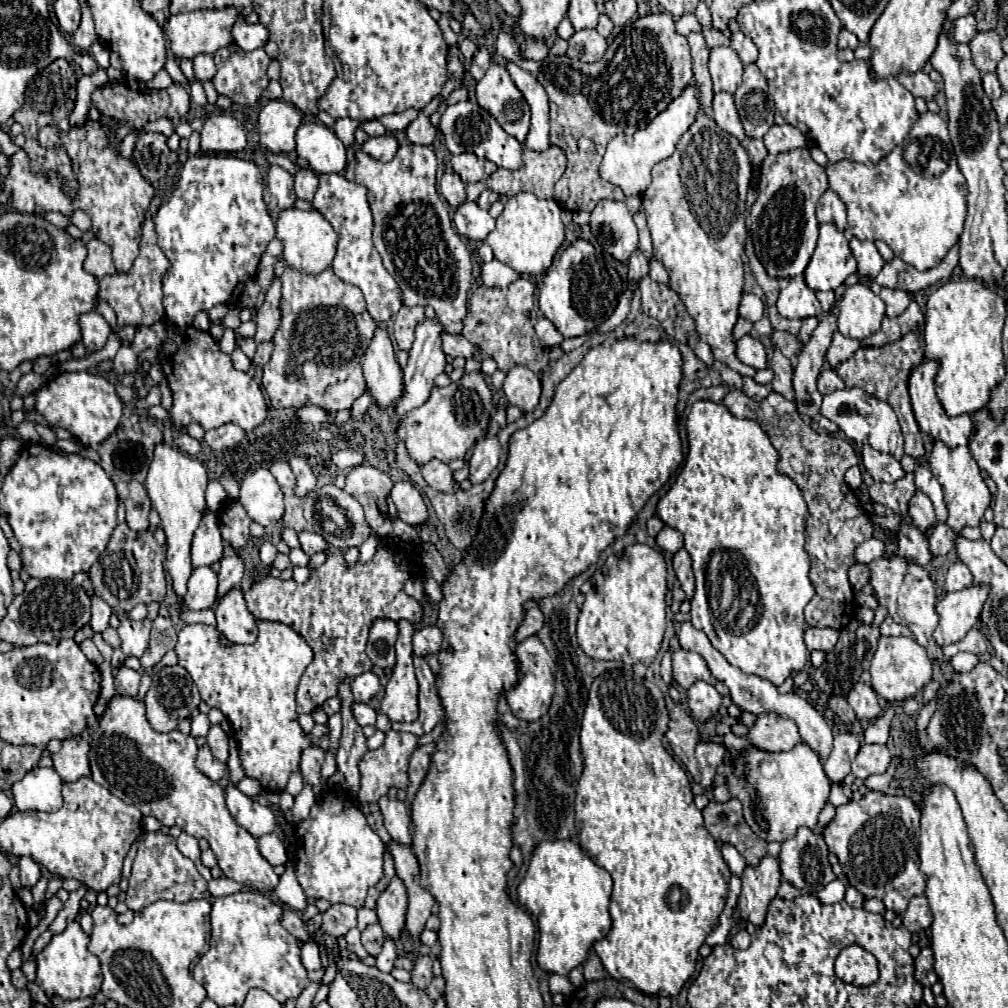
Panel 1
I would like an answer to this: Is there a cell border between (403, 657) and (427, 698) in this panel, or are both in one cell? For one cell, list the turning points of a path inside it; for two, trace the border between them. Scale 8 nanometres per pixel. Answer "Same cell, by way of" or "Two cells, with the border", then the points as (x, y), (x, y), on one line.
Two cells, with the border (394, 723), (411, 723), (416, 721), (416, 719), (419, 717), (419, 705), (417, 704), (419, 683), (416, 677), (413, 655)

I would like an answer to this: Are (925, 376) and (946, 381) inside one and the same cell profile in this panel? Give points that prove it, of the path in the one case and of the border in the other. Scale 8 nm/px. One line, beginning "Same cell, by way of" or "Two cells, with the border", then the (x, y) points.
Two cells, with the border (924, 355), (930, 359), (937, 359), (940, 362), (940, 368), (936, 377), (936, 393), (944, 409)

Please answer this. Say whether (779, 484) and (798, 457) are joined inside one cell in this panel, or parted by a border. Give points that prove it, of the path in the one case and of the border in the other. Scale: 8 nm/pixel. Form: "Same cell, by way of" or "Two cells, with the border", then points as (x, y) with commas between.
Two cells, with the border (766, 435), (770, 438), (774, 449), (776, 449), (779, 455), (777, 472), (780, 475), (786, 475), (798, 486), (804, 501), (807, 503), (808, 512)

